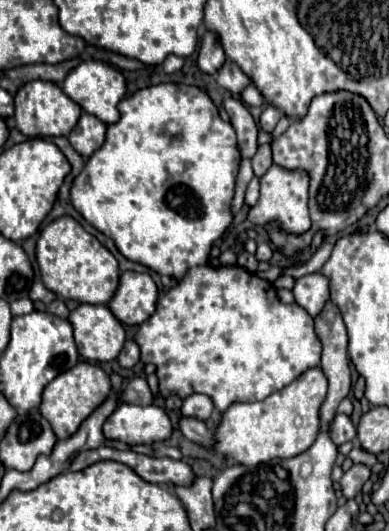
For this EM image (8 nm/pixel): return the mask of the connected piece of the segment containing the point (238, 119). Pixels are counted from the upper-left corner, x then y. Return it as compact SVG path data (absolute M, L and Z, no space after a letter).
M226 95L222 101L226 113L230 115L230 123L238 133L238 147L244 159L252 159L256 153L256 139L258 139L258 129L256 123L252 119L252 115L248 113L248 109L242 105L242 101Z

